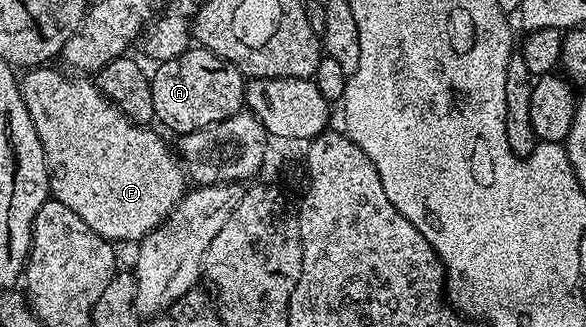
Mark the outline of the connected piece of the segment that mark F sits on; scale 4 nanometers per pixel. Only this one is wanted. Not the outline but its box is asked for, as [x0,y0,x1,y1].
[21,64,189,244]

